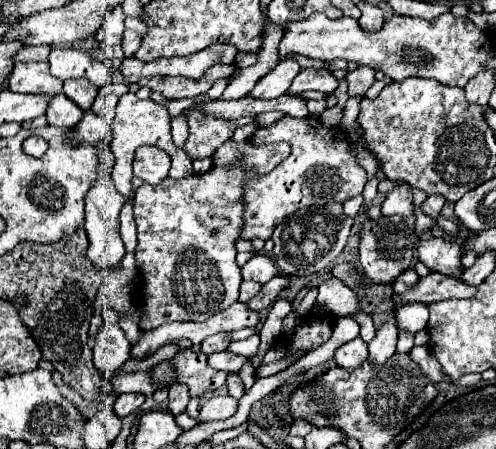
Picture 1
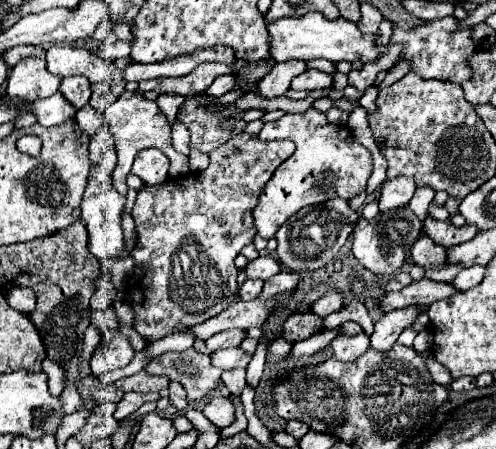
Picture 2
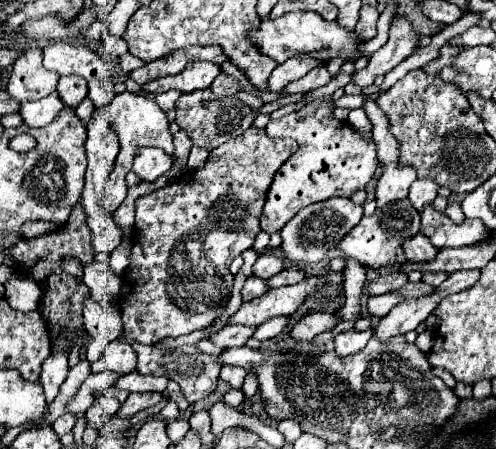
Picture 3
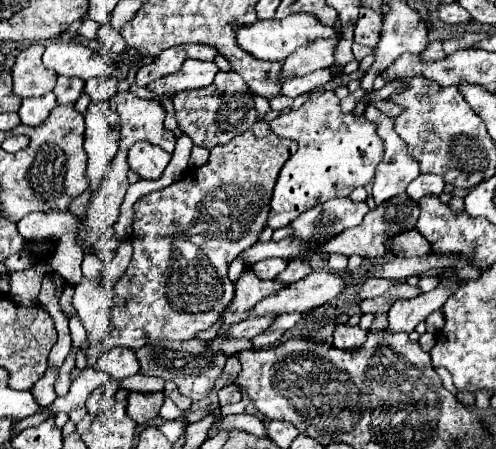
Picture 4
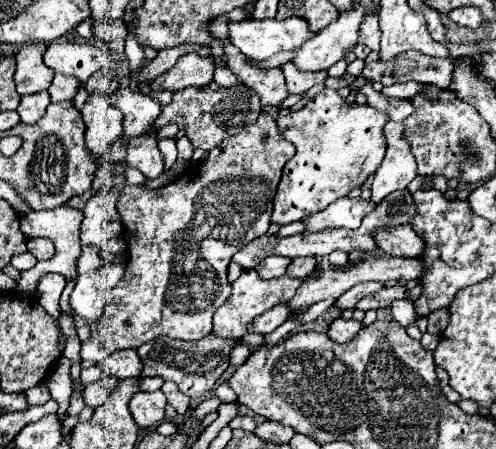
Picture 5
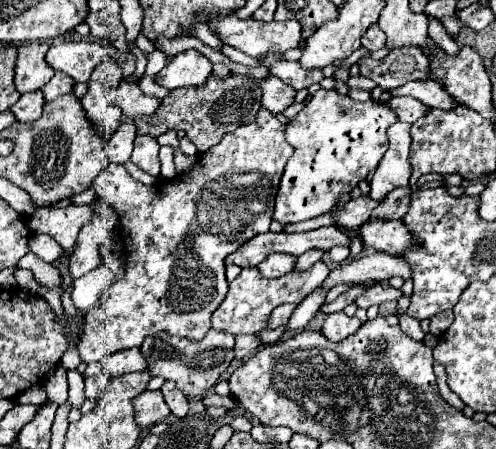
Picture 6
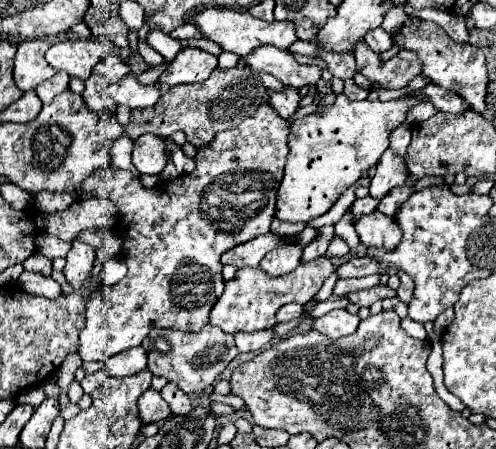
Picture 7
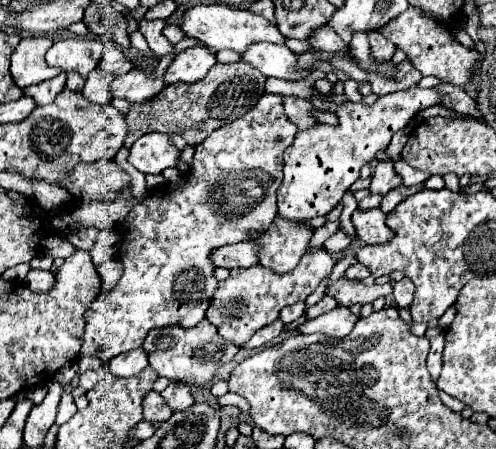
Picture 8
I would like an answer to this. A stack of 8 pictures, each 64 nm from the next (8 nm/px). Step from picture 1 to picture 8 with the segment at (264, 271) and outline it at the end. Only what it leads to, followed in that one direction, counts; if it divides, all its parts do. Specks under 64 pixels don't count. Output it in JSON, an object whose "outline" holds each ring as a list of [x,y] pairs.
{"outline":[[[276,216],[268,232],[260,232],[256,244],[260,244],[260,264],[282,274],[290,272],[302,258],[310,244],[314,228],[308,222],[292,222]]]}

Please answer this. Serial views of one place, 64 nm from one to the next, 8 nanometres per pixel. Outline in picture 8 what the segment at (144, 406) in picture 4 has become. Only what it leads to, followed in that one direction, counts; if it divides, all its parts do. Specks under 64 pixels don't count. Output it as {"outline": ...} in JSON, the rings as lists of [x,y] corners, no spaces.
{"outline":[[[148,392],[144,398],[144,420],[148,422],[166,422],[172,418],[172,410],[164,402],[164,398],[158,392]]]}

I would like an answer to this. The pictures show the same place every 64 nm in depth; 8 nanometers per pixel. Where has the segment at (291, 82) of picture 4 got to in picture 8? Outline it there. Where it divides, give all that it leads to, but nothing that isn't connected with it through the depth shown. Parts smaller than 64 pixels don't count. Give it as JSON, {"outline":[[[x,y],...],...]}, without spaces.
{"outline":[[[252,44],[248,50],[242,54],[244,62],[250,62],[254,68],[258,68],[264,76],[274,76],[274,78],[284,78],[284,80],[302,80],[308,78],[308,72],[296,72],[296,54],[292,54],[286,46],[282,44]]]}

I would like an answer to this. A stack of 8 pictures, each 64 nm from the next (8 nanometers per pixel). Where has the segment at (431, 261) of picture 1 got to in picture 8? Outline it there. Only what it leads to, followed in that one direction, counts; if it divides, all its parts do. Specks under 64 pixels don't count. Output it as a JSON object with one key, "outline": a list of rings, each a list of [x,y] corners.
{"outline":[[[380,208],[374,210],[354,210],[352,214],[352,224],[356,230],[356,236],[364,244],[378,244],[378,242],[388,242],[394,234],[386,226],[386,214],[380,212]]]}

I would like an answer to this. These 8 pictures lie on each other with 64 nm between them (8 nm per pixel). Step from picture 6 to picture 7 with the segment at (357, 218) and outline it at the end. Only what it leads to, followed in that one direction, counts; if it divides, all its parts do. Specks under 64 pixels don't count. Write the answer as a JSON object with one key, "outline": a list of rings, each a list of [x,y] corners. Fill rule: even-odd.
{"outline":[[[366,196],[366,198],[356,200],[356,202],[352,204],[352,216],[354,216],[354,218],[360,218],[360,216],[364,216],[364,214],[372,214],[372,212],[376,210],[378,202],[380,202],[380,200],[376,200],[376,198],[372,198],[372,196]],[[354,210],[356,210],[356,214],[354,214]]]}

